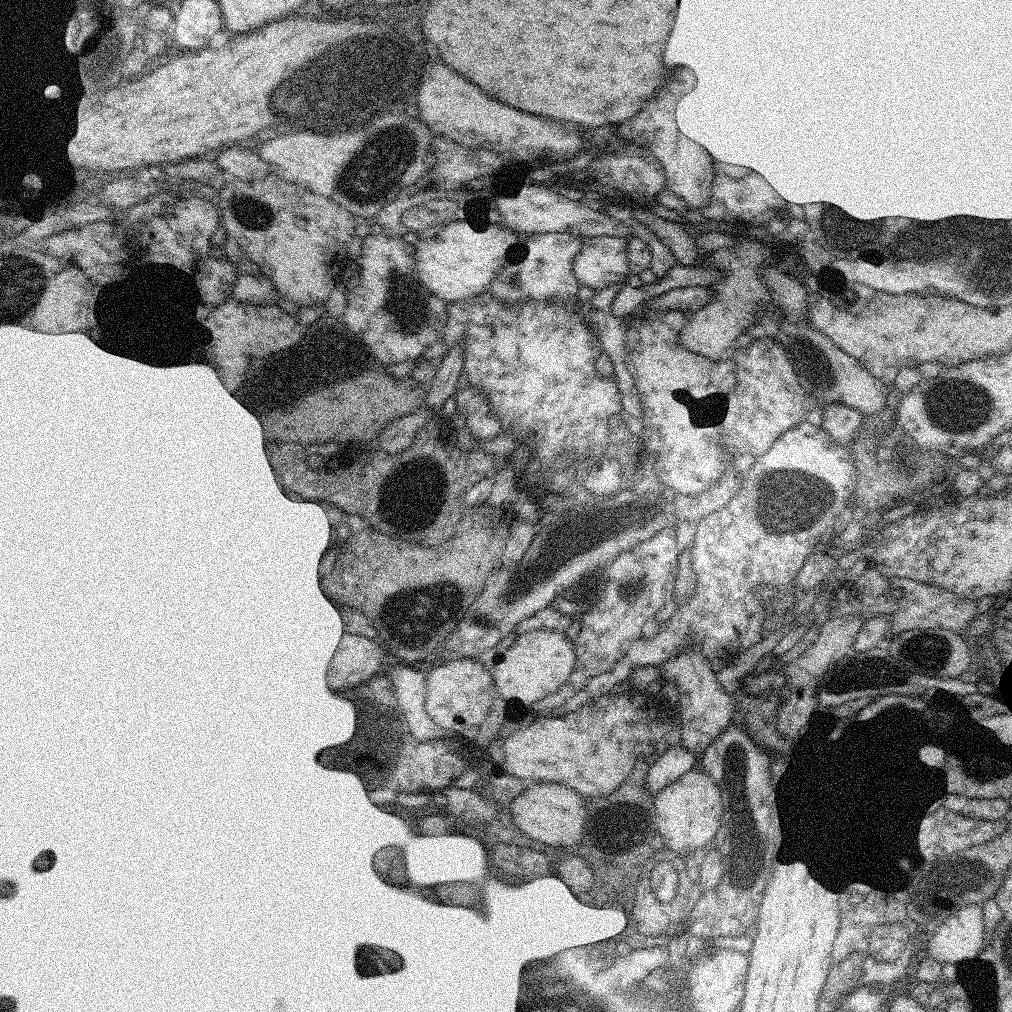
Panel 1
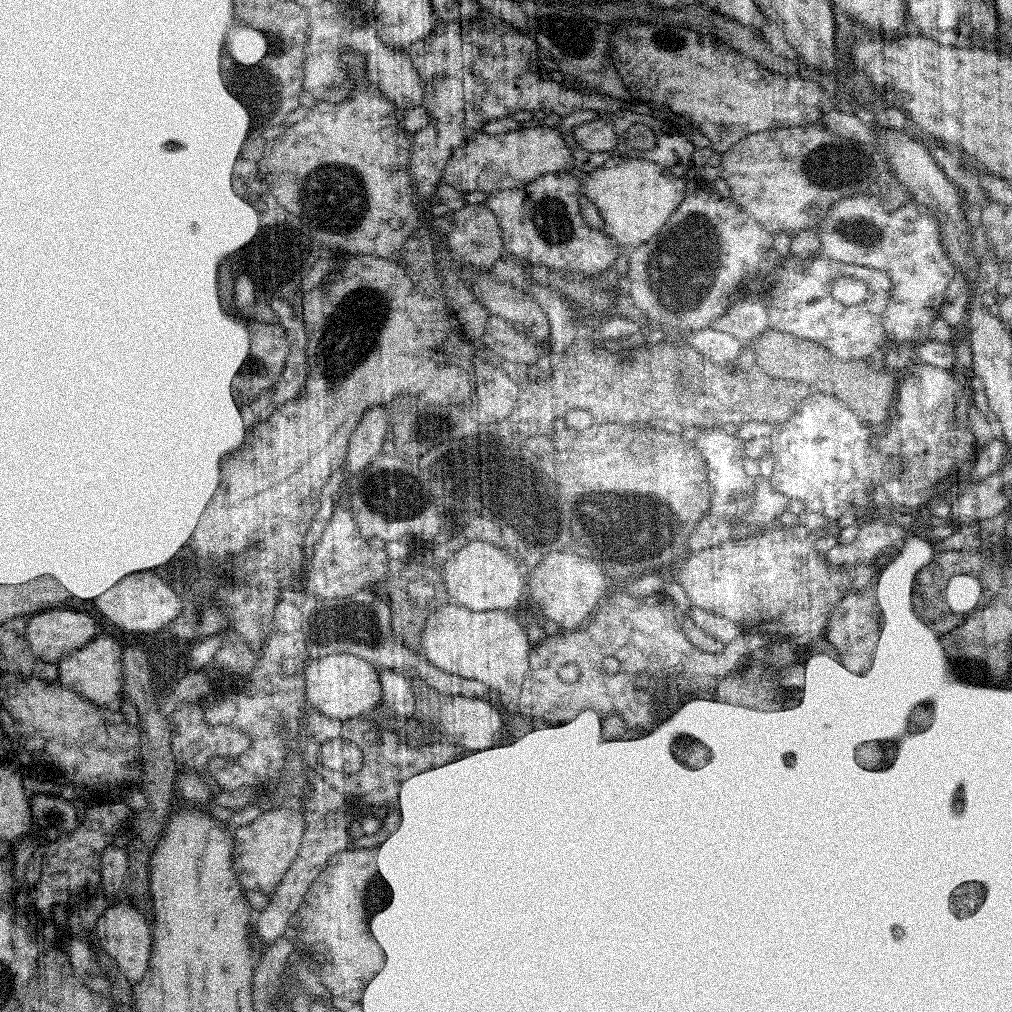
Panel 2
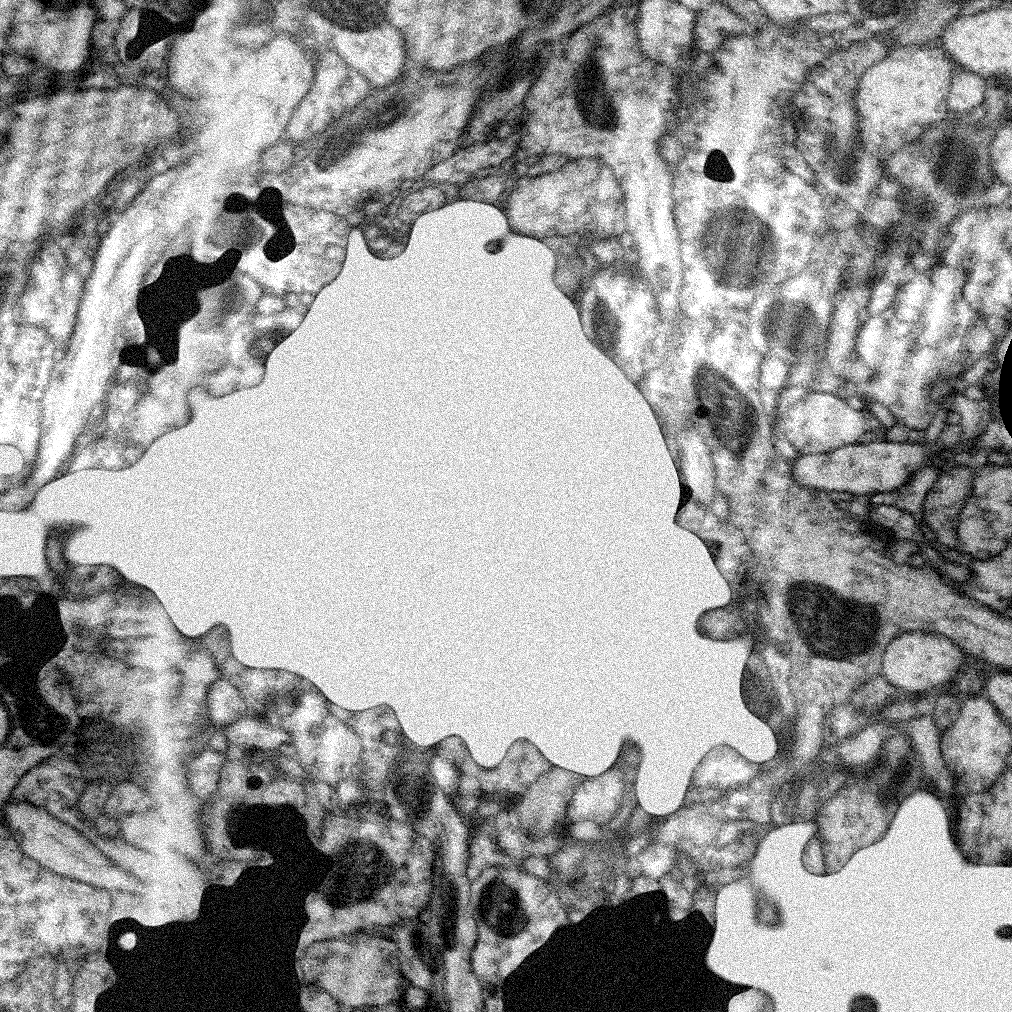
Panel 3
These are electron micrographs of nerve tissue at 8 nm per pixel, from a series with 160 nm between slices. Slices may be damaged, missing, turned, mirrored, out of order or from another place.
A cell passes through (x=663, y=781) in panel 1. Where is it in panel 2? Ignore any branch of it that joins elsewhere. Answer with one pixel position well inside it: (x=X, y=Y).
(x=398, y=696)

